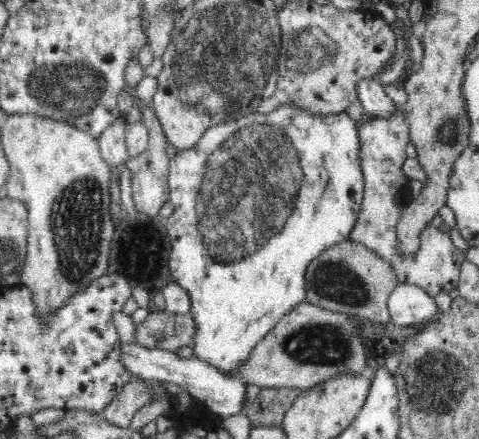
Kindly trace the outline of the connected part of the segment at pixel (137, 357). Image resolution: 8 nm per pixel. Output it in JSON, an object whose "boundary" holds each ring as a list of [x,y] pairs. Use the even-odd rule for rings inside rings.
{"boundary":[[[137,344],[122,345],[120,361],[123,369],[127,369],[134,378],[141,381],[158,381],[166,385],[185,391],[193,399],[202,403],[211,413],[219,417],[229,417],[245,411],[247,387],[244,381],[237,377],[227,377],[219,369],[199,361],[198,357],[180,359],[175,352],[161,349],[148,349]]]}

